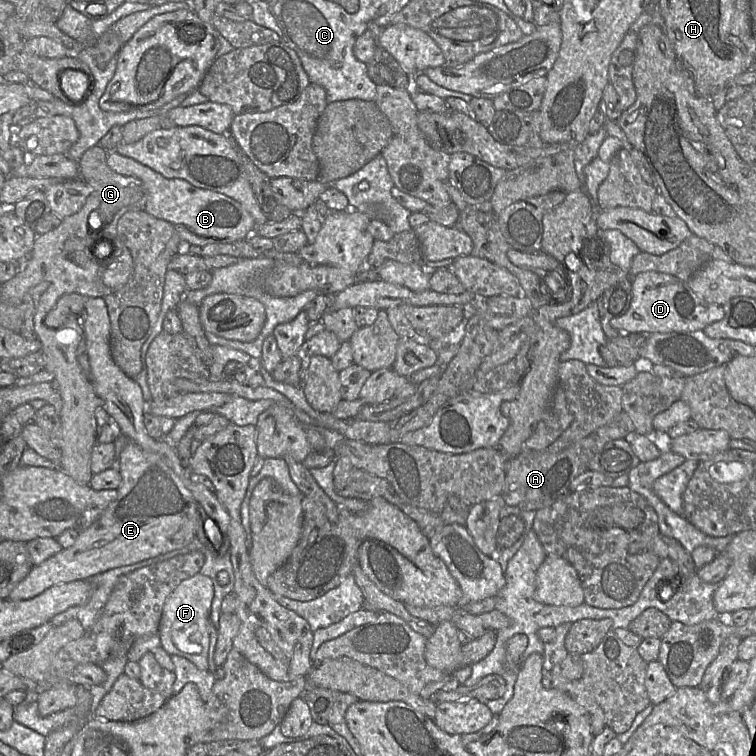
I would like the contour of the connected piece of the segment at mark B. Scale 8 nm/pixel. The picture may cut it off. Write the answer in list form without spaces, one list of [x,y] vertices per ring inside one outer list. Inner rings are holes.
[[[108,151],[107,165],[115,172],[139,179],[147,190],[143,211],[170,222],[184,246],[226,243],[245,239],[255,232],[256,223],[243,206],[226,195],[198,188],[184,179],[165,178],[151,168],[116,151]]]

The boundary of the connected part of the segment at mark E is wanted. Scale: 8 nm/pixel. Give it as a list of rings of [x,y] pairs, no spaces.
[[[130,440],[120,453],[118,470],[121,483],[116,499],[97,520],[79,531],[72,546],[34,565],[8,599],[27,600],[54,585],[89,579],[110,569],[180,549],[197,537],[199,504],[159,455],[145,451]]]

